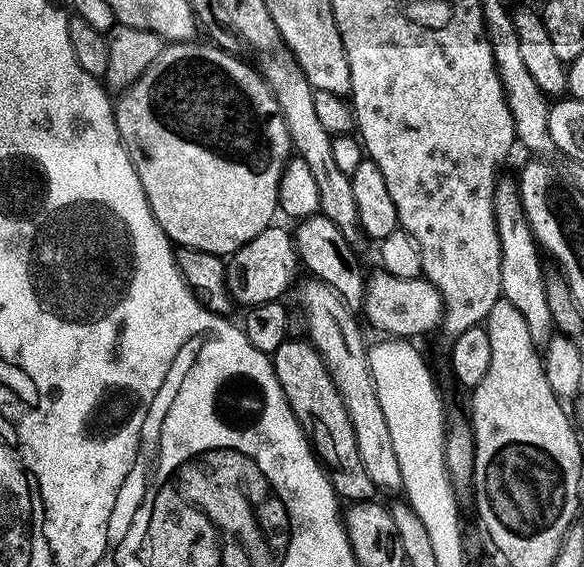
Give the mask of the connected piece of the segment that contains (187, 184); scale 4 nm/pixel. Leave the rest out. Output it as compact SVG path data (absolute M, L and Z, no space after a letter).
M171 43L162 46L161 52L151 65L140 77L124 88L121 95L116 96L113 109L113 124L117 127L117 132L121 138L121 144L125 147L127 157L139 177L139 185L143 185L143 193L147 197L147 205L155 217L155 221L165 231L165 236L169 242L177 247L190 247L191 249L203 249L207 253L215 253L222 257L228 257L233 252L247 245L263 229L267 229L274 222L273 214L278 214L277 206L277 186L281 180L281 174L285 164L291 158L293 146L291 137L287 133L287 125L283 121L283 113L275 101L269 86L262 81L261 74L252 66L249 67L241 59L236 59L233 55L228 55L221 47L212 47L209 43Z

